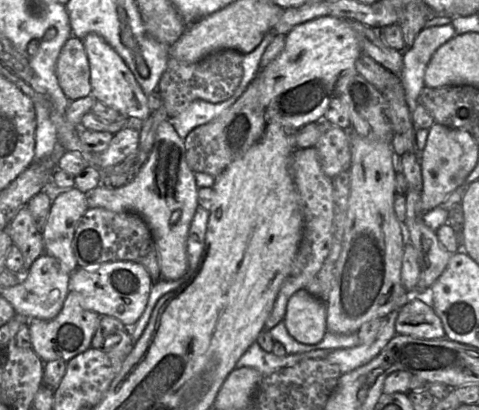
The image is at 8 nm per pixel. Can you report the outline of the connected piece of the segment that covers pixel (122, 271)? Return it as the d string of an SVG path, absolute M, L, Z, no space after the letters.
M113 261L97 268L77 268L71 273L70 291L80 297L81 306L99 315L112 316L126 327L133 326L143 314L153 281L144 266L133 261Z

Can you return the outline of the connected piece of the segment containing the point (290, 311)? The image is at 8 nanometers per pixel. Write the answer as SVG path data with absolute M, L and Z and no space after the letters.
M301 289L289 298L283 322L296 341L314 345L327 332L326 318L326 303L306 289Z

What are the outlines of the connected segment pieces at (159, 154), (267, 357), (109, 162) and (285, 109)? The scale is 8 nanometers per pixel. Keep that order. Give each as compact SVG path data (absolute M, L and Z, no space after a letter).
M168 120L163 121L157 129L149 157L136 177L129 184L119 188L106 188L99 184L86 193L88 208L134 212L140 215L152 233L162 278L176 280L183 277L188 269L188 232L199 206L194 173L186 161L185 141Z
M256 341L239 358L236 368L251 367L258 370L263 376L268 376L281 368L293 366L304 359L325 359L330 352L327 349L318 349L278 357L273 352L264 351Z
M126 127L120 130L119 132L113 134L112 141L103 152L95 153L94 155L95 166L100 170L104 170L121 163L139 148L139 142L140 142L140 134L138 129Z
M324 16L294 27L286 35L285 46L281 53L268 66L260 69L255 77L266 124L273 122L285 128L298 130L309 123L323 120L335 94L337 83L345 76L357 74L355 64L361 54L358 37L345 19Z

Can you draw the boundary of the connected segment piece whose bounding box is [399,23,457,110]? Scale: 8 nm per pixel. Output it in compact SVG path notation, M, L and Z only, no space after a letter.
M452 23L423 28L413 46L404 53L404 65L399 77L411 110L418 104L421 91L425 87L424 76L432 56L456 35Z

